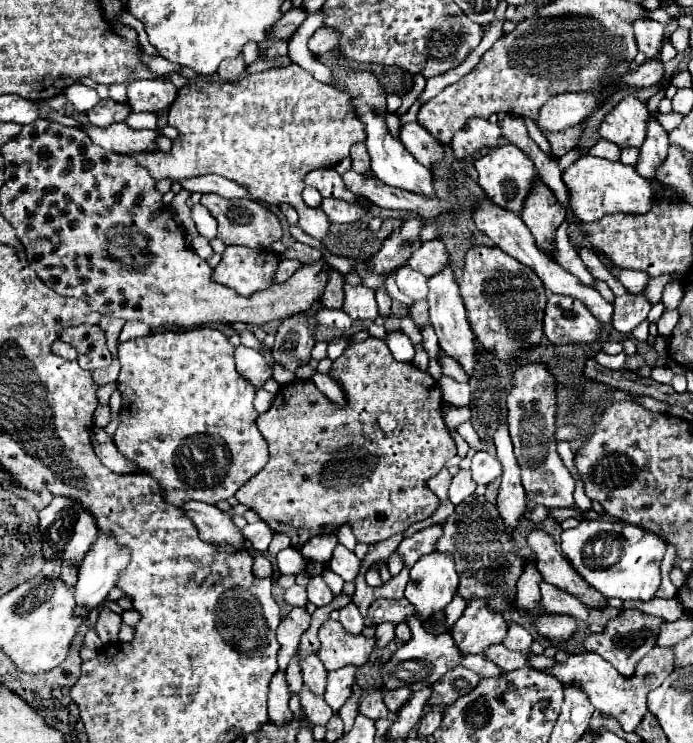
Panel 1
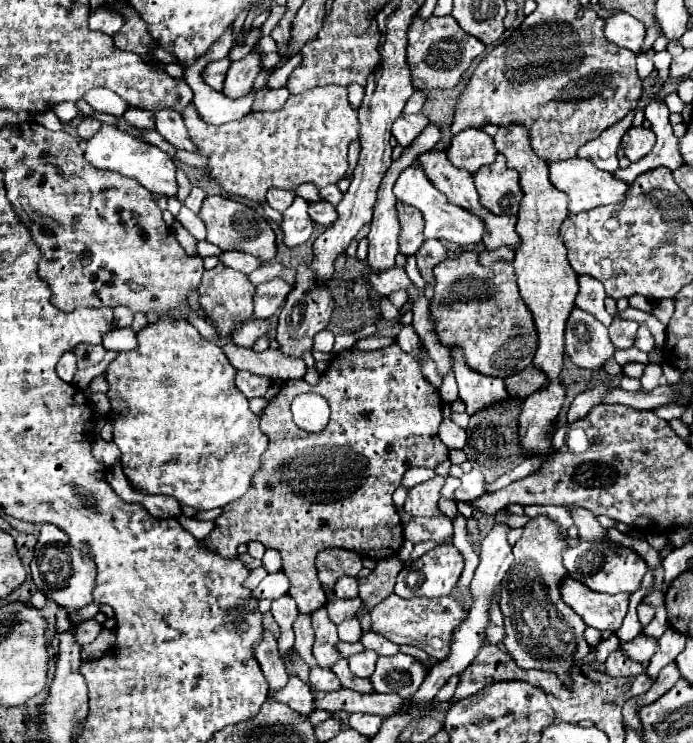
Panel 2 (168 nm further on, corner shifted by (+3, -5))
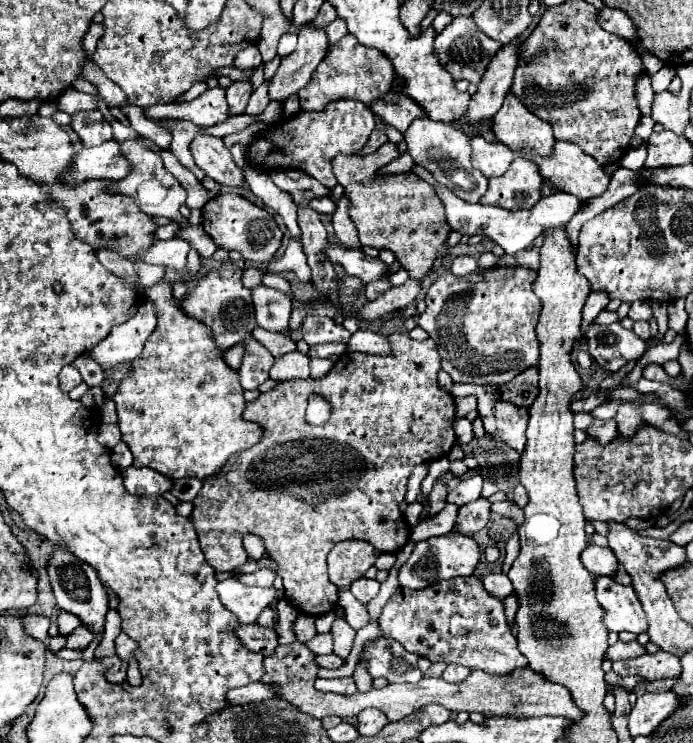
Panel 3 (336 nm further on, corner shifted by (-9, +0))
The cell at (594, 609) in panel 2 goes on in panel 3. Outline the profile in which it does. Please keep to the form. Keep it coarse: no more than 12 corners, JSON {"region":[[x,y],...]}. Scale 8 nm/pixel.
{"region":[[598,578],[610,632],[646,632],[632,586]]}

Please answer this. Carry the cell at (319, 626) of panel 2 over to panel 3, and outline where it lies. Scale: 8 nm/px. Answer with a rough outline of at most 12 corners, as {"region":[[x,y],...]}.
{"region":[[332,632],[316,634],[308,642],[314,654],[332,654]]}

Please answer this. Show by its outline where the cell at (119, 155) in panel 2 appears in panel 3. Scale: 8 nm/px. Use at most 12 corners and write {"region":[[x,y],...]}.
{"region":[[120,142],[80,148],[64,174],[70,186],[86,178],[122,180],[132,164]]}

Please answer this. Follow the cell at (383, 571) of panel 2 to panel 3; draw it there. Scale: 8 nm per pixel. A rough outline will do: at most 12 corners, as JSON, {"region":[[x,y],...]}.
{"region":[[364,662],[356,664],[352,678],[358,690],[372,688],[372,676]]}

